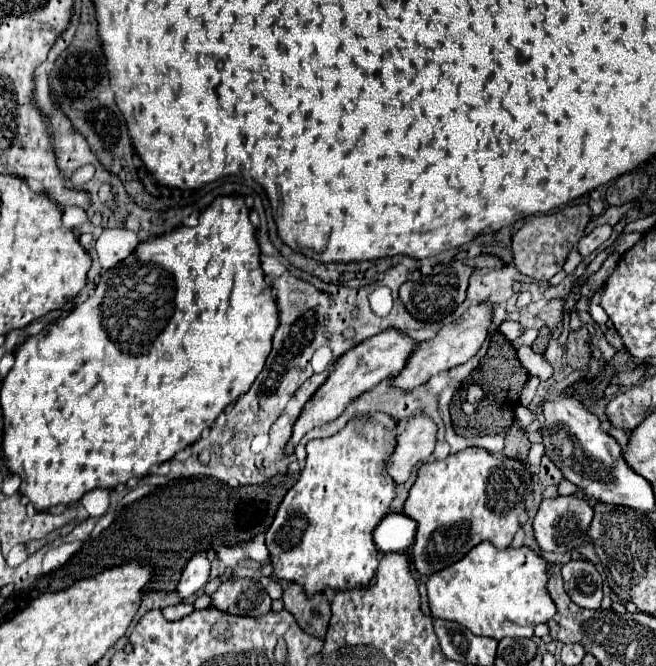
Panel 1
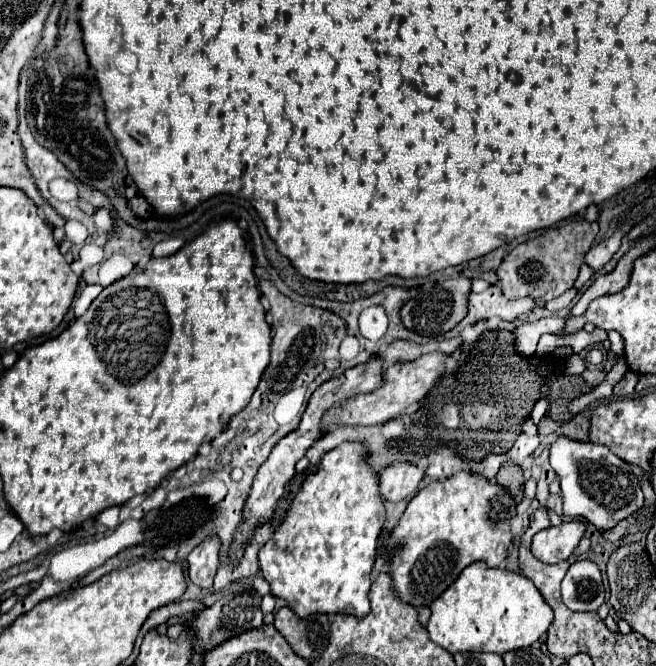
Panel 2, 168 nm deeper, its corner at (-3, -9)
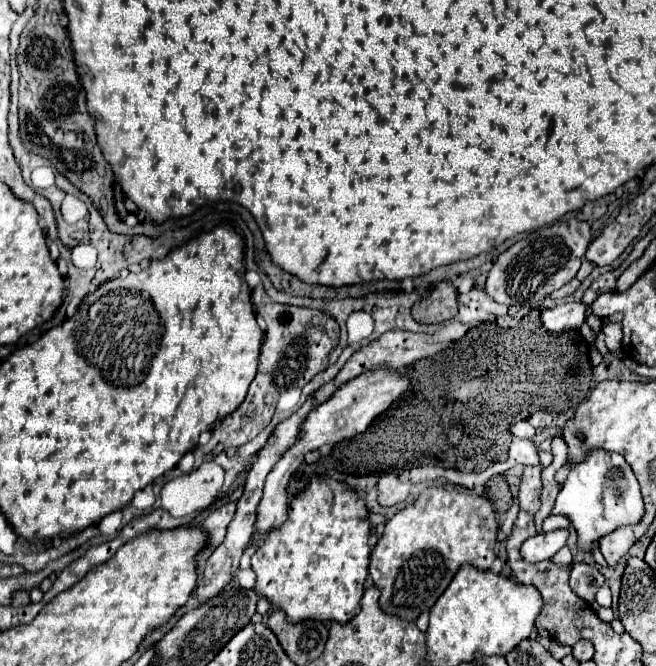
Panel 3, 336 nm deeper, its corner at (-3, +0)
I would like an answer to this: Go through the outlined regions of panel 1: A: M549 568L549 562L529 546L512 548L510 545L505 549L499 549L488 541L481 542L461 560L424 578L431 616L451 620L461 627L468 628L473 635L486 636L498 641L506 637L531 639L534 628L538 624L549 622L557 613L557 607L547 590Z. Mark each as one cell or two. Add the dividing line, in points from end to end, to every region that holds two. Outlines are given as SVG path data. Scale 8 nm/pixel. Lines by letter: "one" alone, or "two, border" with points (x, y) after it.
A: one

